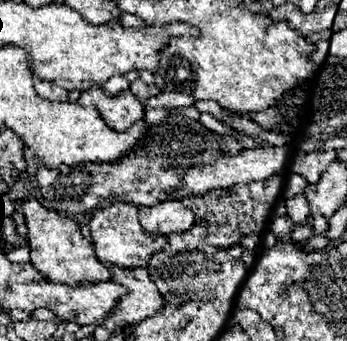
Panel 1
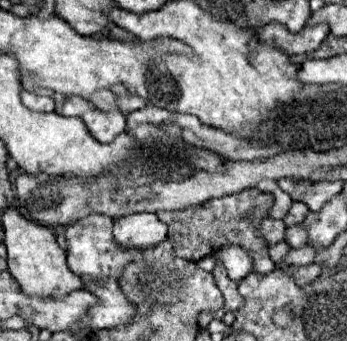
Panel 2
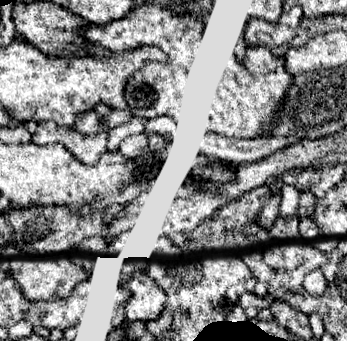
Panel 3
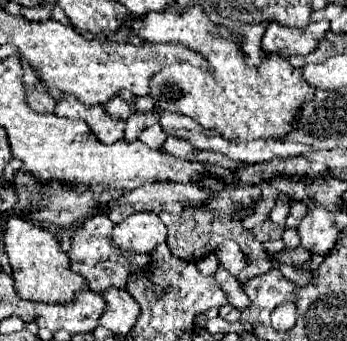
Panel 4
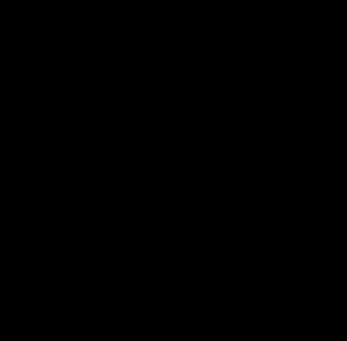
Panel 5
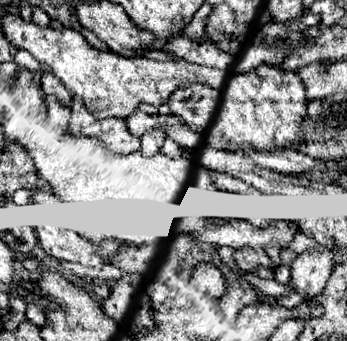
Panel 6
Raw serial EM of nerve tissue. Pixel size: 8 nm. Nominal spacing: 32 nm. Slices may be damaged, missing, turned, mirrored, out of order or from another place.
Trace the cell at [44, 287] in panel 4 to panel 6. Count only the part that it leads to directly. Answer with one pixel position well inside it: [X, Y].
[77, 325]

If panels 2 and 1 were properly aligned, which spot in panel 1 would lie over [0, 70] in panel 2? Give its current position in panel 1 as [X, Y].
[13, 62]

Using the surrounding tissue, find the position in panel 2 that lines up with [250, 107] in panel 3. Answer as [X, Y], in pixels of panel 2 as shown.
[254, 108]

